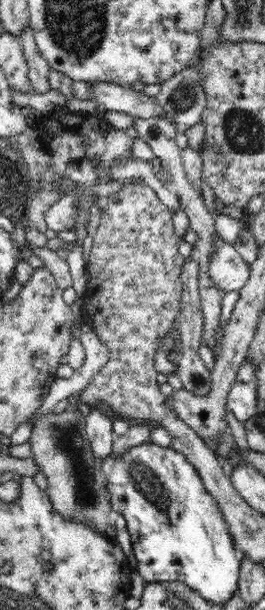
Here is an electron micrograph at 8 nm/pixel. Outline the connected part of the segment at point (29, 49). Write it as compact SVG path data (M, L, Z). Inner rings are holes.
M25 26L18 35L18 39L28 65L27 78L33 86L33 93L47 93L51 90L50 81L48 81L48 71L51 67L37 47L35 36L33 36L33 28Z

